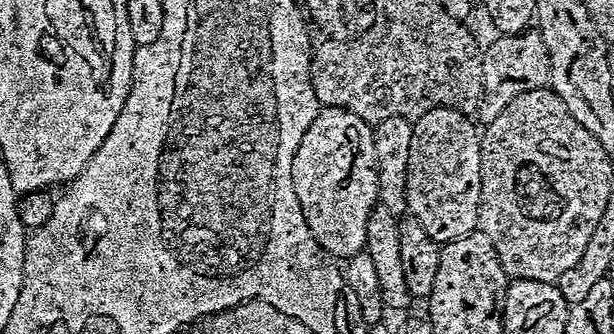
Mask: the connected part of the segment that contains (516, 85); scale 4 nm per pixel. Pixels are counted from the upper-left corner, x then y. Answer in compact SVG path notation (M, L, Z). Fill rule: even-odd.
M529 30L519 32L513 36L503 34L495 37L489 48L482 52L482 94L478 109L479 123L487 126L510 106L518 94L526 94L535 88L549 87L552 75L550 74L550 54L546 50L546 42L542 42L539 31Z

